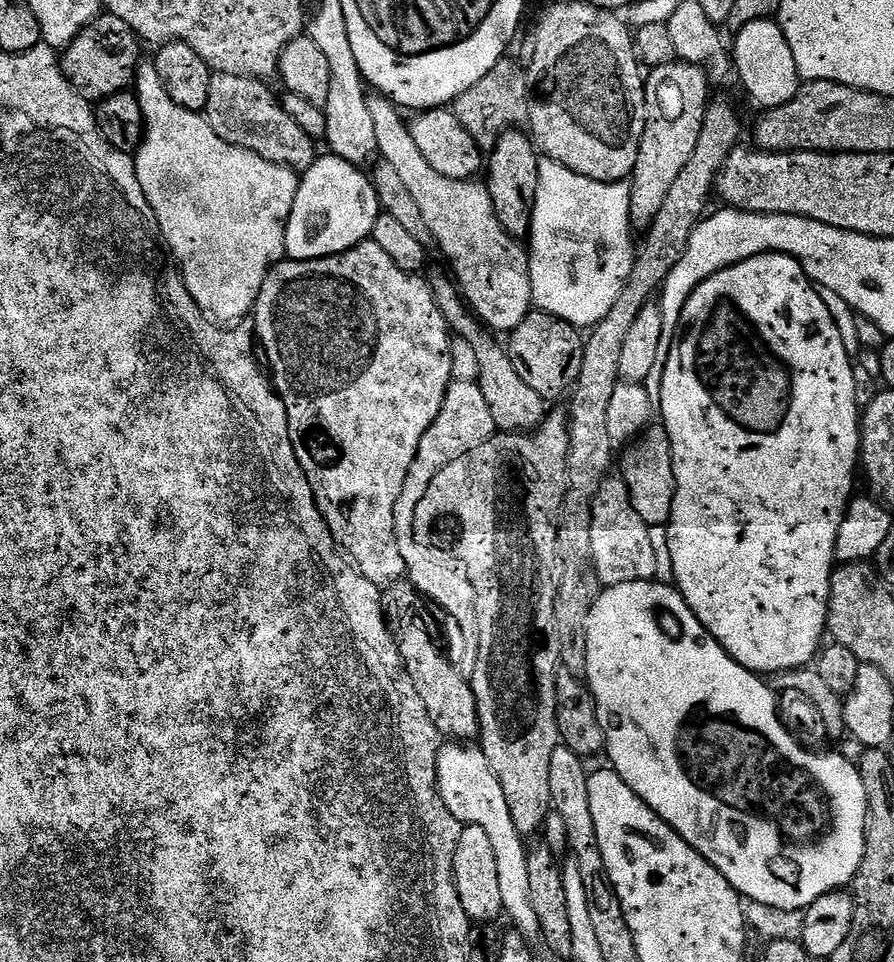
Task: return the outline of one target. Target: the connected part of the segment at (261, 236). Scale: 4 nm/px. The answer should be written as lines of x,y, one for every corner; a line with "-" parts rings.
141,63
134,91
142,106
145,131
144,141
134,153
136,173
142,194
146,194
146,202
154,210
159,235
180,267
179,279
186,286
192,303
215,323
235,325
255,309
266,274
284,256
286,226
300,185
297,169
266,162
266,158
218,138
207,118
178,106
178,102
166,94
155,63

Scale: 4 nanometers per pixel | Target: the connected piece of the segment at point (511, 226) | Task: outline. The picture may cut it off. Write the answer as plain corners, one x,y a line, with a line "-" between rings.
509,130
502,134
486,160
486,183
494,202
494,214
498,214
498,222
502,222
506,231
517,238
527,237
532,230
541,159
541,153
527,131

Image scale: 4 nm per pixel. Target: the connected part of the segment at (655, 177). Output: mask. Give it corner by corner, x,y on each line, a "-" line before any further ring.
673,62
658,66
647,73
644,81
646,98
646,126
638,150
638,162
630,177
630,214
636,230
647,230
669,190
674,186
678,174
690,162
694,146
698,146
698,134
702,134
702,122
708,112
710,77
699,64

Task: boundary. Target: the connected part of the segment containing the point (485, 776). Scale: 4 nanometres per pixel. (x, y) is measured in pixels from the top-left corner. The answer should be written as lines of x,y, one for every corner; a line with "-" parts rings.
460,742
445,743
436,756
436,785
442,802
446,802
446,810
450,810
450,814
454,814
462,826
480,826
486,830
494,846
494,859
498,862
503,915
512,919
511,927
515,931
528,938
535,937
540,927
534,915
534,902
530,902
526,840
514,826
510,806
506,806
506,794
502,794
502,786
486,762
486,754
476,746
465,746

